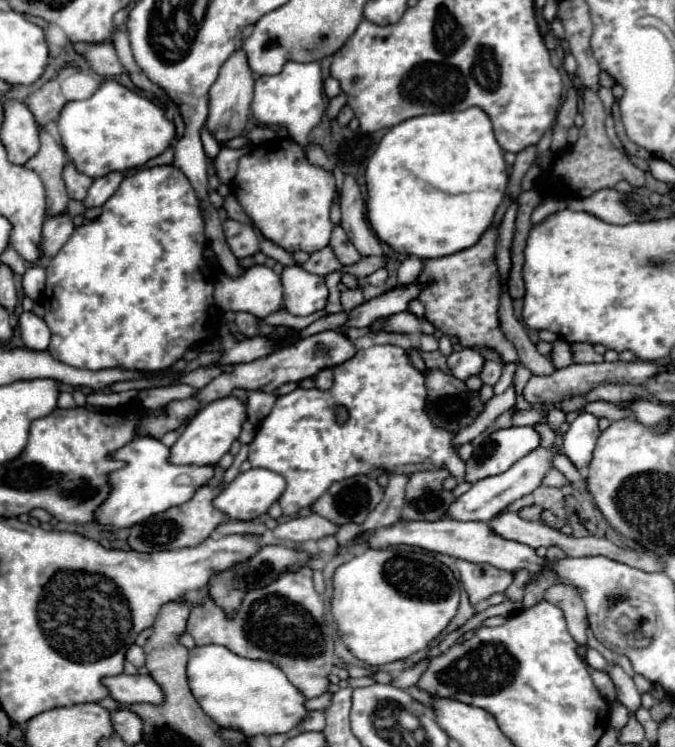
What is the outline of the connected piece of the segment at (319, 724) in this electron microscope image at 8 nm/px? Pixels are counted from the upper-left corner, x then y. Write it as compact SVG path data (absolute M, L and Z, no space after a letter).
M309 711L301 725L305 731L323 731L325 729L325 711Z

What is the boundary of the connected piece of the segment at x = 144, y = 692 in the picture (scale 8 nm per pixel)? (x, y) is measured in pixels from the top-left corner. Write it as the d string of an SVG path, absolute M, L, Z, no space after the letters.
M115 675L105 679L105 687L111 691L111 697L123 705L151 703L161 705L165 701L163 689L149 675Z

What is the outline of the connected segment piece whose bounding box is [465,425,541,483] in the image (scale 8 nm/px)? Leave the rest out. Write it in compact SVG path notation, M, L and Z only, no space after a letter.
M533 425L499 429L475 449L471 459L467 459L465 481L475 483L483 477L499 475L539 445L541 435Z

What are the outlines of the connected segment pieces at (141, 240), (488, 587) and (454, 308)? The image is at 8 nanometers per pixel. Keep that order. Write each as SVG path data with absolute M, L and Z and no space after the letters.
M163 165L163 167L151 167L151 169L139 169L131 177L125 177L121 187L117 189L117 195L109 199L103 205L103 213L89 221L79 225L65 247L45 263L47 271L47 285L41 297L41 303L45 307L45 321L49 323L51 329L51 345L49 353L71 367L77 369L89 369L89 371L99 371L107 367L121 367L121 369L139 369L139 371L159 371L165 367L171 367L175 361L183 357L183 353L197 341L201 341L207 335L207 329L213 319L213 283L205 279L205 259L203 259L203 249L205 249L205 231L203 231L203 217L201 217L201 203L191 187L191 183L185 179L185 175L173 167L173 165Z
M457 561L457 567L461 571L461 583L467 589L473 605L489 599L495 593L503 593L515 579L515 573L501 571L489 563Z
M487 229L473 247L441 259L425 261L425 271L417 281L433 283L421 291L419 301L425 305L425 317L445 335L459 337L459 343L467 347L493 347L501 355L503 363L511 363L517 361L517 353L501 333L497 319L501 281L495 265L495 241L497 229Z

